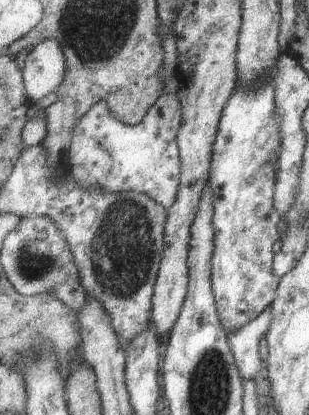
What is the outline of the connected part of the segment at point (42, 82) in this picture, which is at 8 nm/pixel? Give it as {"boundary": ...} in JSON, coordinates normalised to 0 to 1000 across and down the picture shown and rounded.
{"boundary":[[[136,94],[84,133],[74,200],[107,251],[181,217],[210,186],[210,137],[184,99]]]}

